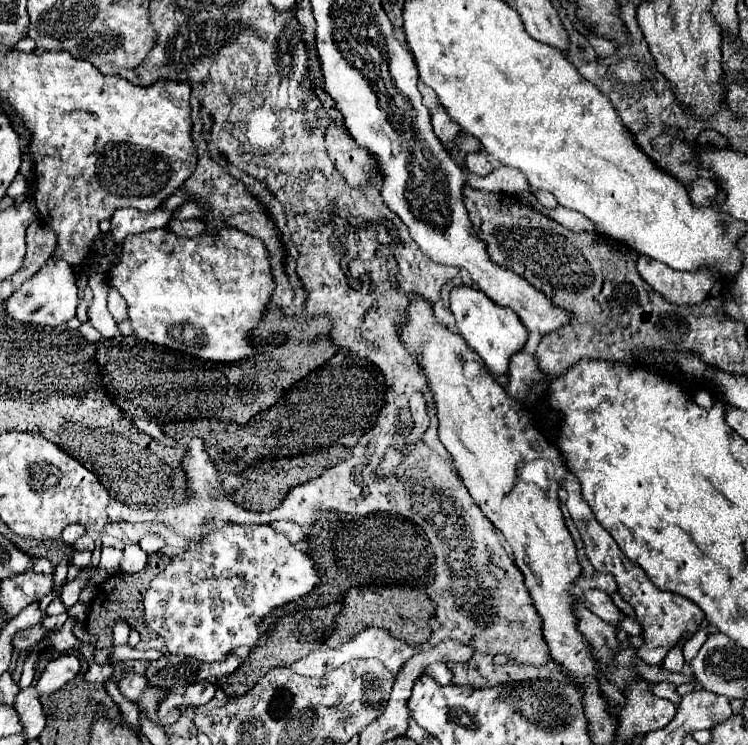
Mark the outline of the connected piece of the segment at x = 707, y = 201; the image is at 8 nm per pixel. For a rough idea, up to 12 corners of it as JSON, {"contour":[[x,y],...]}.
{"contour":[[697,178],[689,188],[695,206],[713,206],[715,182]]}

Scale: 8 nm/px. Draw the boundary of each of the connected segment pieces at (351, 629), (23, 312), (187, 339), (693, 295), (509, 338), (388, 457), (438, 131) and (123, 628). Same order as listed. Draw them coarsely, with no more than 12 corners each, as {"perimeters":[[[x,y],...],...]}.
{"perimeters":[[[409,586],[351,588],[327,640],[375,626],[409,646],[431,634],[435,602]],[[49,260],[7,298],[7,316],[59,326],[75,316],[77,276]],[[235,228],[125,238],[109,284],[139,338],[257,354],[269,250]],[[647,256],[637,270],[679,306],[701,304],[715,284],[709,270],[677,272]],[[451,290],[451,312],[469,348],[507,374],[529,332],[481,290]],[[389,448],[377,476],[387,476],[401,460],[403,454]],[[443,106],[433,108],[435,136],[445,148],[453,148],[461,128]],[[125,620],[113,626],[113,644],[125,644],[129,630]]]}

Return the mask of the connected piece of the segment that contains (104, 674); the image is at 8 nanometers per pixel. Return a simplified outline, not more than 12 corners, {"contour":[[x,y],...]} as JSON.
{"contour":[[89,664],[85,680],[103,684],[113,678],[111,664]]}

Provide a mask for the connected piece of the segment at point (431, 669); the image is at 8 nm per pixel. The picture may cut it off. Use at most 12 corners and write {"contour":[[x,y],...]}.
{"contour":[[441,662],[429,664],[423,674],[443,686],[451,682],[451,670]]}

